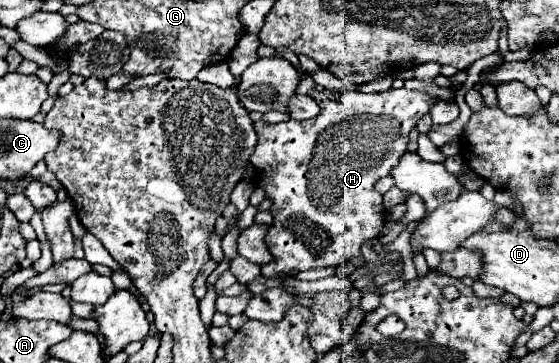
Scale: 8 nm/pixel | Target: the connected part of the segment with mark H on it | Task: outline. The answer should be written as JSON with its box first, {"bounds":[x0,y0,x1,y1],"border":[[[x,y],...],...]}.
{"bounds":[250,87,432,277],"border":[[[314,87],[308,91],[308,95],[320,105],[320,115],[316,115],[314,119],[306,119],[306,121],[284,121],[284,123],[266,123],[266,121],[258,121],[254,123],[254,131],[258,135],[258,143],[254,147],[254,153],[250,155],[250,163],[252,167],[256,169],[256,177],[254,181],[260,181],[264,177],[268,177],[268,185],[264,185],[264,195],[266,199],[272,201],[272,207],[270,207],[270,213],[272,213],[272,225],[268,229],[268,235],[266,235],[266,243],[270,247],[270,253],[274,255],[274,261],[266,267],[262,267],[262,275],[264,277],[274,277],[274,275],[284,275],[286,271],[308,271],[308,269],[318,269],[318,267],[328,267],[328,265],[338,265],[342,263],[344,259],[348,257],[358,257],[360,255],[360,247],[364,241],[368,239],[376,239],[386,223],[386,211],[382,207],[382,195],[374,189],[374,183],[380,179],[380,177],[386,177],[390,175],[392,167],[398,165],[398,159],[400,155],[406,151],[406,145],[408,145],[408,133],[410,129],[418,123],[418,119],[430,111],[430,105],[432,105],[432,97],[426,95],[426,93],[416,93],[416,91],[408,91],[408,89],[390,89],[386,93],[374,93],[374,95],[368,95],[368,93],[362,93],[362,91],[332,91],[332,89],[324,89],[324,87]]]}

